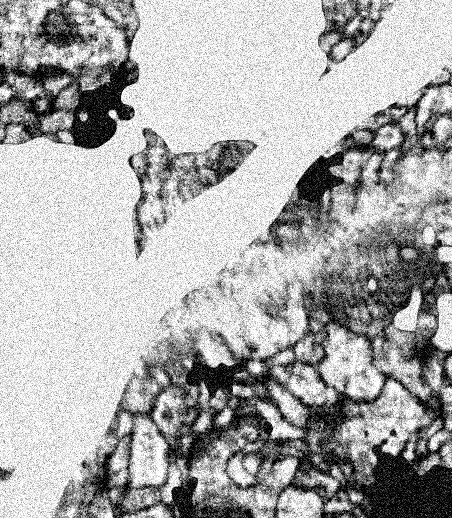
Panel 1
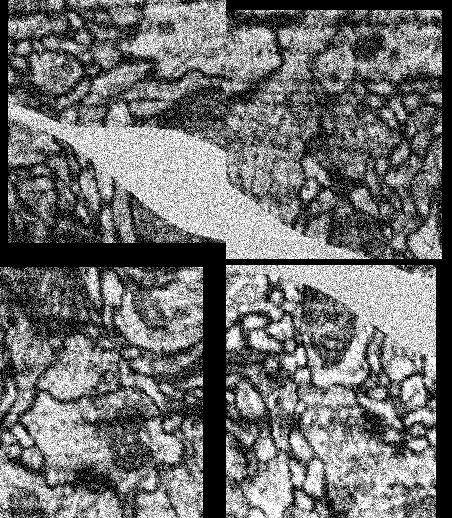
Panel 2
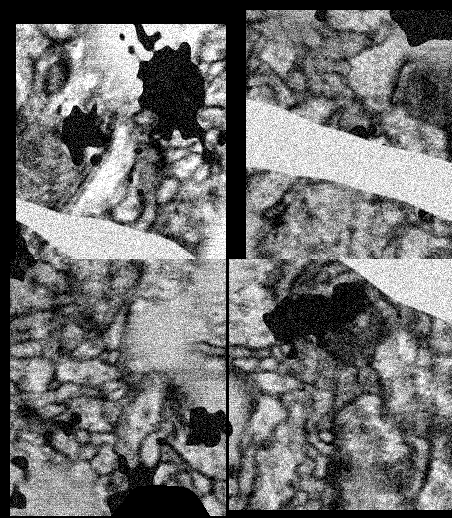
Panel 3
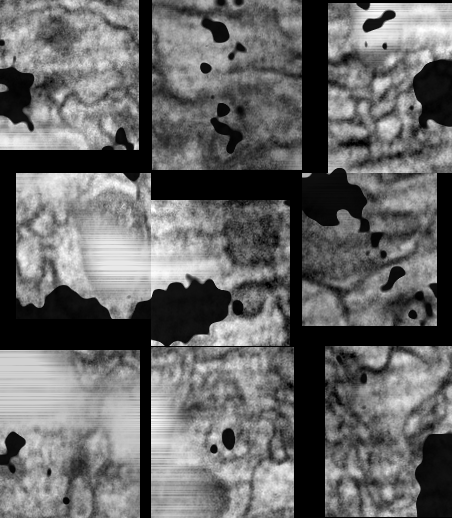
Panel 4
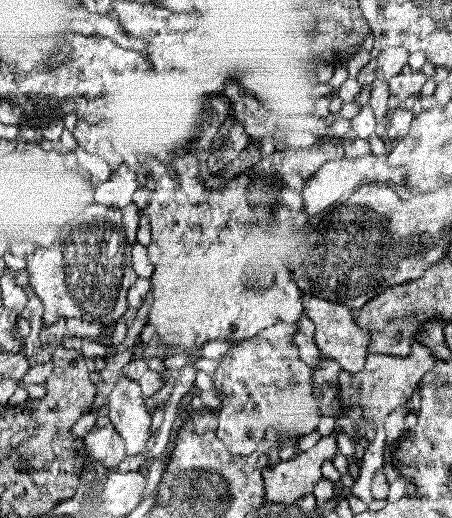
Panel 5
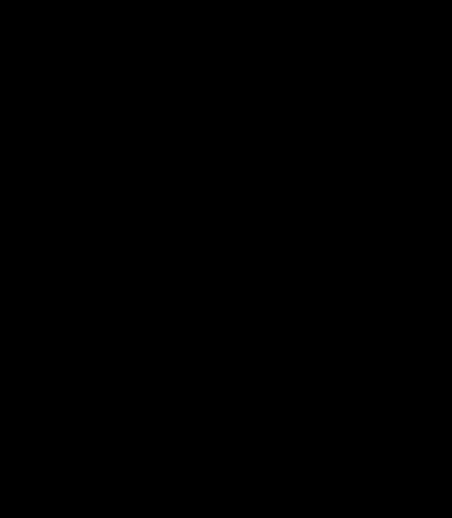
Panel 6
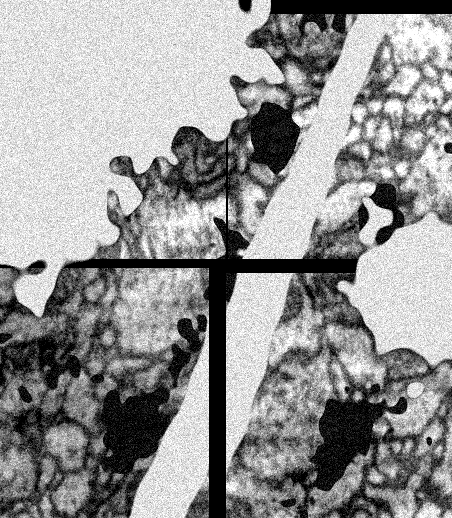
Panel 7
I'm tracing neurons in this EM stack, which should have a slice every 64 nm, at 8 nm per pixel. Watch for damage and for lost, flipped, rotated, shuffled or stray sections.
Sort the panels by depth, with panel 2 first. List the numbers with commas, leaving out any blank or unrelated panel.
2, 1, 4, 5, 7, 3

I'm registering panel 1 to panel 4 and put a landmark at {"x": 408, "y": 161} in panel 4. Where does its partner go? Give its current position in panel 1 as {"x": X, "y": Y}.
{"x": 410, "y": 164}

